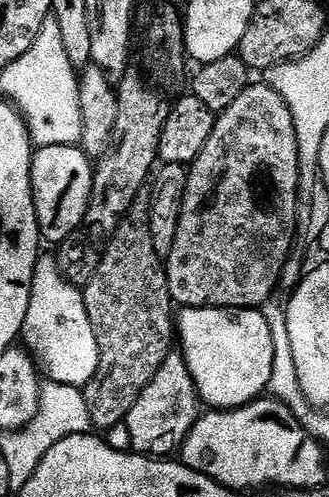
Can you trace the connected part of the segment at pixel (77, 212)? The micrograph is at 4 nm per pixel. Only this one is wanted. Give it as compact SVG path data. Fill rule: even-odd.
M81 145L76 146L39 146L34 151L32 160L32 192L34 193L34 207L38 221L38 233L53 244L71 241L77 230L83 229L88 212L88 204L92 196L95 167Z

